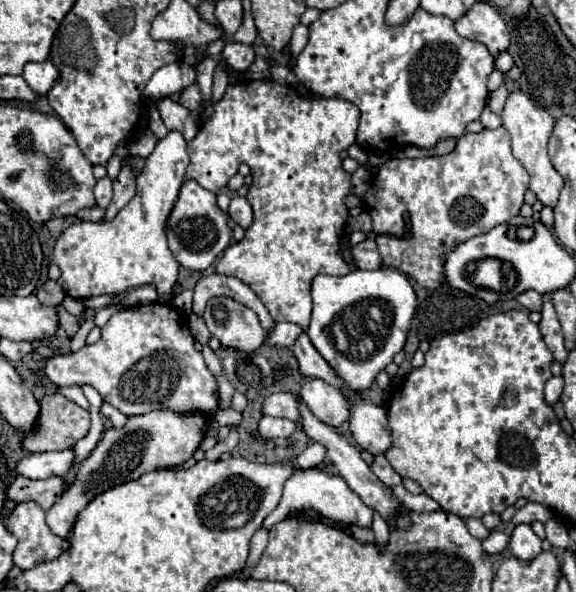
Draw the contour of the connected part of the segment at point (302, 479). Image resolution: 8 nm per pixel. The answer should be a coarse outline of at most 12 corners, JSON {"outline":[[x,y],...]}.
{"outline":[[297,471],[263,521],[271,529],[303,509],[337,523],[371,525],[367,507],[341,475]]}

